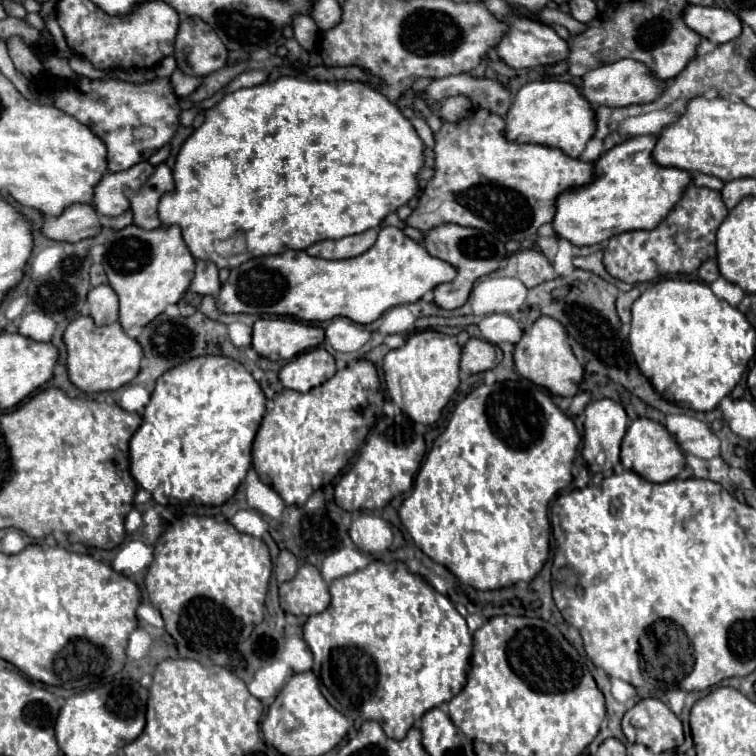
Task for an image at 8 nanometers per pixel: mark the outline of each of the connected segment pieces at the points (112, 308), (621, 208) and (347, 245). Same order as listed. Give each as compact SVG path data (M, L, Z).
M96 286L88 292L90 302L90 316L94 318L96 326L110 326L118 322L120 316L120 302L118 294L108 286Z
M634 136L596 160L596 180L588 186L570 188L556 200L556 216L552 220L556 234L576 246L600 244L630 230L654 230L692 184L692 174L680 168L660 166L652 158L658 136Z
M366 230L362 234L346 236L340 240L322 240L312 244L306 252L310 256L326 258L326 260L342 260L342 258L354 258L364 254L374 242L376 242L378 230Z

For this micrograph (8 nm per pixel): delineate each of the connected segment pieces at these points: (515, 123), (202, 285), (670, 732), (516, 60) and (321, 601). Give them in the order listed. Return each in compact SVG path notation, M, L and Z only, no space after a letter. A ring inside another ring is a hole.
M538 80L528 82L514 96L512 108L506 114L506 138L512 142L534 142L550 148L558 148L564 154L578 158L586 142L596 132L596 122L592 122L592 106L584 102L584 94L572 82L562 80Z
M208 260L196 262L196 276L190 284L190 290L202 296L218 294L220 292L220 278L218 278L218 266Z
M644 698L630 708L622 718L622 730L626 738L648 746L654 754L678 748L684 742L680 718L658 698Z
M512 16L508 20L508 34L500 40L500 44L496 46L496 50L500 52L502 60L512 66L512 68L534 68L534 66L546 66L546 64L556 64L568 58L570 48L568 42L564 38L560 38L550 26L542 24L542 22L534 22L528 18L516 18Z
M302 564L292 580L280 584L280 602L296 616L320 614L330 604L328 584L322 580L316 566Z

